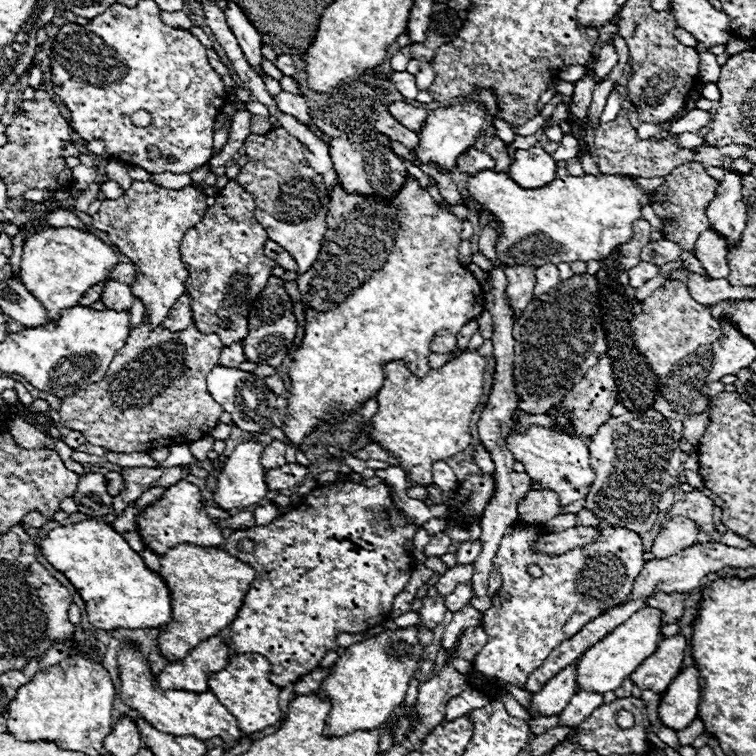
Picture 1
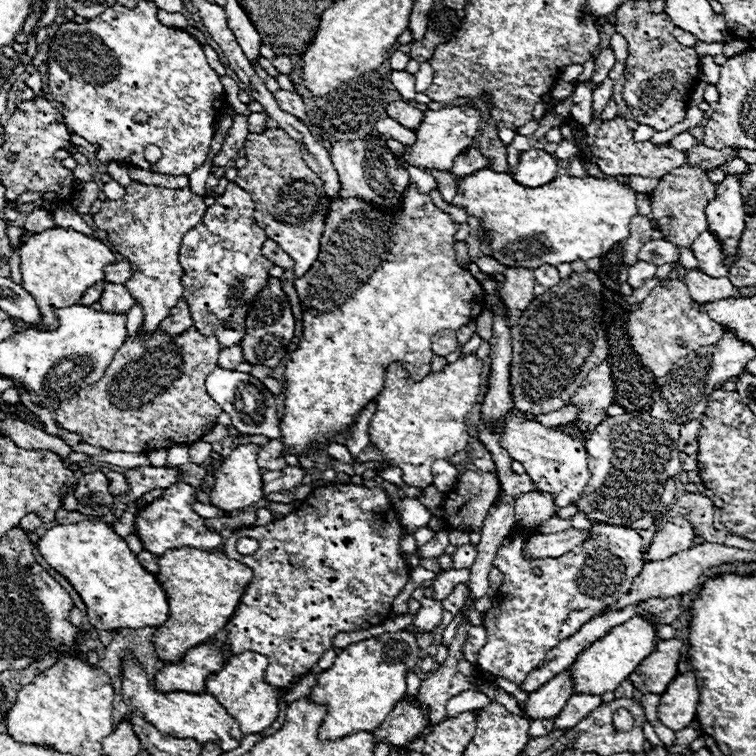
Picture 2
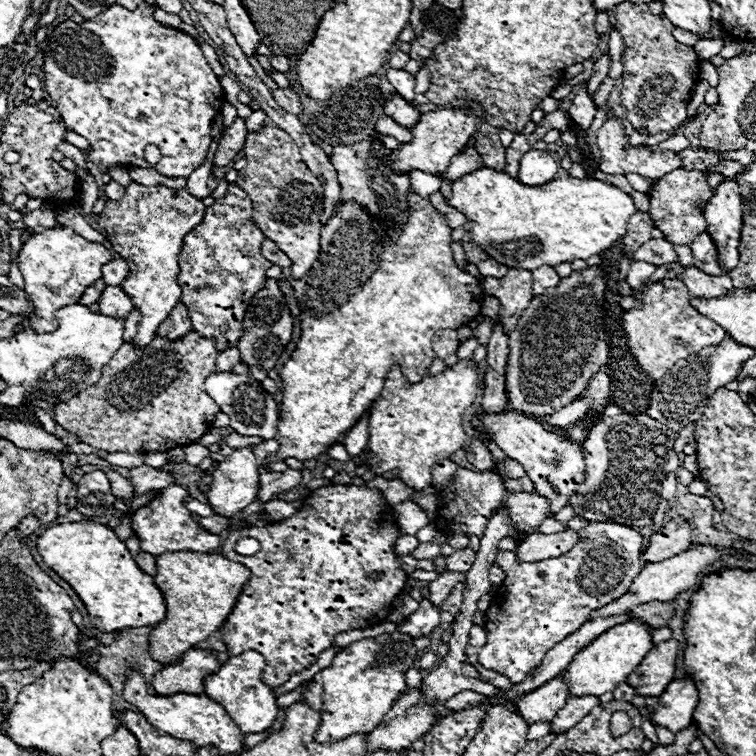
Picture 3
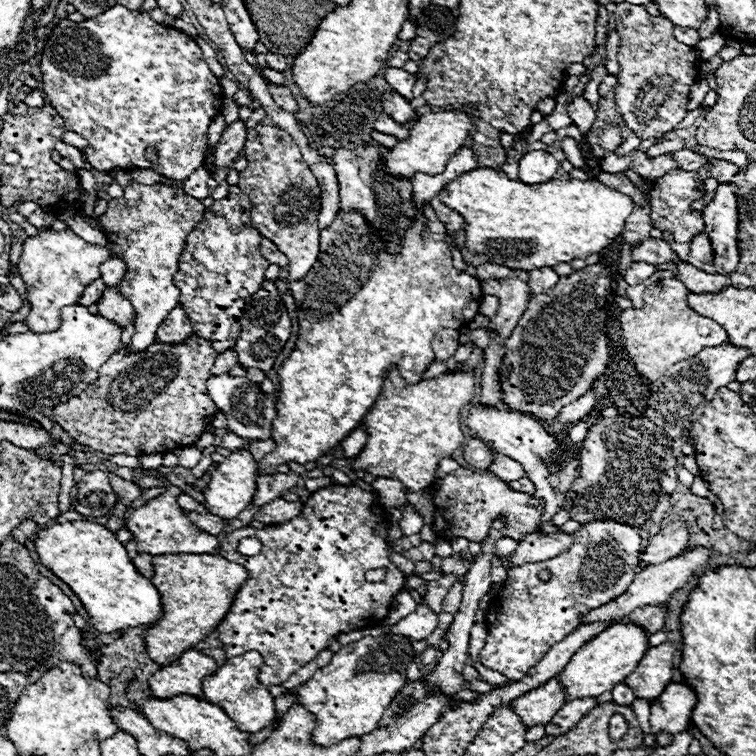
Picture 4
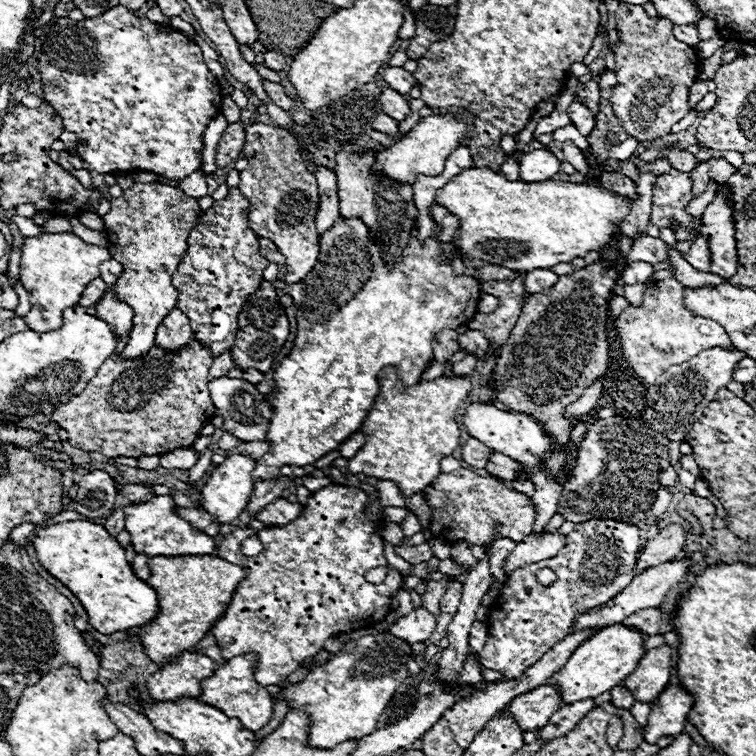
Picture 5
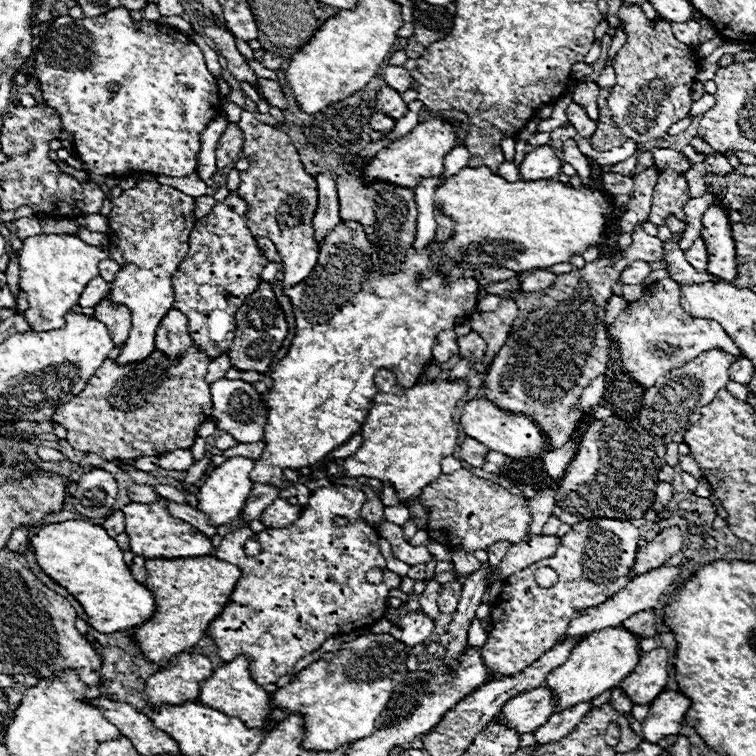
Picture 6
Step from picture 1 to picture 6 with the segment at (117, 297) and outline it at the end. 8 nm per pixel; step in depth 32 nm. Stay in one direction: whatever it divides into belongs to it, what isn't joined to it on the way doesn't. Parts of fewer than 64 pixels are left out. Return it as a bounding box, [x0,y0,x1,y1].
[94,294,130,346]

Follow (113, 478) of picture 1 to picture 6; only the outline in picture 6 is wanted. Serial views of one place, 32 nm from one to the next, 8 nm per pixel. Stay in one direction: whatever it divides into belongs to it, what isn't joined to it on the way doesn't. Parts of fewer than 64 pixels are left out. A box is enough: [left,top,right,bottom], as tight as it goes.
[128,484,158,502]

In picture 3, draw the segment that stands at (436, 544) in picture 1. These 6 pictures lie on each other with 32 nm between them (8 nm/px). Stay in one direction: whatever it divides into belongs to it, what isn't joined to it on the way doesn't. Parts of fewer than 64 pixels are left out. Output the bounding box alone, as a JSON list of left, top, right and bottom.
[412,534,446,560]

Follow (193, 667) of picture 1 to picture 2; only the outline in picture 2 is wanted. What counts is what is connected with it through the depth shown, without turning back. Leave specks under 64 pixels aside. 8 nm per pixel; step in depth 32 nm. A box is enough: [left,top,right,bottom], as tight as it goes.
[154,644,224,692]

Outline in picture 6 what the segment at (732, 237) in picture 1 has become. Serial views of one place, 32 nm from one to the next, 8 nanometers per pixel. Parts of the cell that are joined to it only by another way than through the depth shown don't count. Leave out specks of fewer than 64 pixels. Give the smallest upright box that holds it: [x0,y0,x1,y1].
[700,202,736,282]

